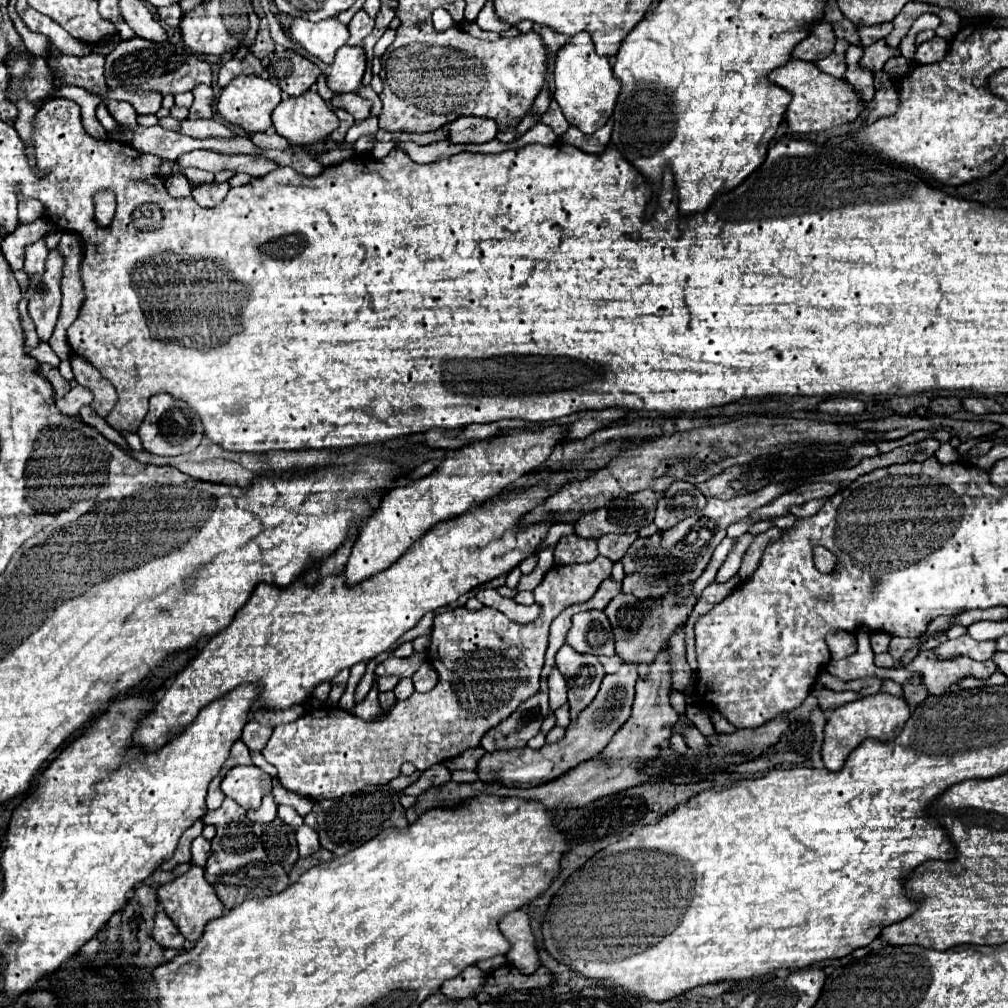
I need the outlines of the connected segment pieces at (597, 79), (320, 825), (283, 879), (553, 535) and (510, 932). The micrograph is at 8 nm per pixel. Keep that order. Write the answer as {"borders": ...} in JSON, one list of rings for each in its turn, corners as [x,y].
{"borders":[[[[577,33],[561,47],[555,59],[555,101],[561,105],[565,119],[591,135],[601,129],[613,115],[613,107],[619,95],[619,79],[613,77],[607,57],[595,53],[595,45],[589,33]]],[[[367,785],[357,793],[347,793],[339,799],[325,799],[315,803],[313,811],[305,815],[305,825],[317,829],[323,849],[331,851],[333,855],[345,855],[347,851],[379,835],[383,829],[407,827],[407,819],[397,791],[393,791],[389,785]]],[[[225,799],[223,805],[215,811],[209,811],[203,817],[203,823],[217,827],[217,835],[211,841],[211,855],[205,865],[205,879],[215,887],[225,909],[233,909],[251,897],[269,897],[281,893],[287,885],[287,873],[281,865],[271,863],[261,845],[261,827],[247,823],[245,809],[239,807],[233,799]]],[[[557,523],[557,525],[553,525],[553,527],[549,529],[549,535],[547,535],[547,539],[541,543],[539,549],[543,549],[543,547],[553,547],[561,537],[567,537],[567,535],[573,535],[573,533],[575,533],[575,531],[573,531],[573,525]]],[[[513,911],[499,923],[501,933],[511,943],[511,951],[507,953],[509,963],[513,963],[521,973],[531,975],[539,969],[541,961],[537,955],[535,937],[531,933],[531,919],[525,911]]]]}

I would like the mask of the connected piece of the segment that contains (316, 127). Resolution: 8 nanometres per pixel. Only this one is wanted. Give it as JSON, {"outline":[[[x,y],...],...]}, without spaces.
{"outline":[[[305,91],[299,97],[287,97],[285,101],[281,101],[275,109],[273,109],[273,127],[275,131],[285,137],[291,145],[299,145],[299,147],[307,147],[307,145],[315,145],[325,141],[339,125],[337,115],[333,113],[333,109],[327,105],[327,101],[321,99],[321,95],[317,91]]]}

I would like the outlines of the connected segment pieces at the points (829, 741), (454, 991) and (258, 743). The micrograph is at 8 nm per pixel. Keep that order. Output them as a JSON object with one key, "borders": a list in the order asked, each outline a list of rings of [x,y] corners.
{"borders":[[[[875,693],[851,703],[845,703],[831,711],[827,725],[825,725],[825,739],[823,739],[823,763],[829,771],[839,771],[843,767],[843,761],[847,755],[863,741],[863,739],[879,739],[879,741],[891,741],[895,739],[905,721],[909,719],[909,705],[903,697],[887,695],[887,693]]],[[[467,967],[461,975],[445,981],[441,985],[441,993],[447,995],[449,999],[465,999],[465,997],[475,997],[483,985],[485,985],[487,975],[479,967]]],[[[251,719],[251,721],[245,725],[241,739],[245,741],[245,745],[249,745],[251,751],[261,751],[261,749],[267,745],[267,741],[269,741],[271,731],[273,731],[273,727],[261,725],[261,723],[257,723],[255,719]]]]}

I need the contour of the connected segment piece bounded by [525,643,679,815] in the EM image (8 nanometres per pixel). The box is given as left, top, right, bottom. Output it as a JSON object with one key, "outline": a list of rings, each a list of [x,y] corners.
{"outline":[[[669,643],[663,645],[661,653],[649,665],[647,677],[637,681],[633,713],[631,713],[629,721],[615,733],[613,741],[605,747],[603,759],[601,761],[597,761],[597,759],[585,761],[585,763],[577,765],[577,769],[571,769],[569,773],[561,775],[559,779],[551,781],[551,783],[525,789],[527,799],[541,801],[545,807],[549,807],[553,811],[553,815],[557,815],[559,805],[581,807],[581,805],[587,805],[587,803],[601,799],[605,795],[613,795],[617,791],[635,787],[639,783],[653,781],[651,777],[639,773],[639,765],[645,759],[655,757],[659,751],[669,749],[669,737],[673,733],[673,725],[679,719],[679,715],[675,713],[675,709],[671,707],[671,701],[669,701],[669,693],[673,691],[673,683],[671,683],[671,667],[669,667],[667,649],[669,649]]]}

